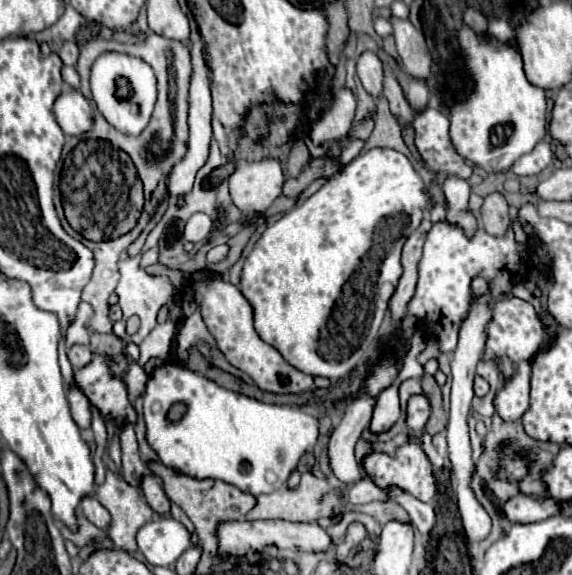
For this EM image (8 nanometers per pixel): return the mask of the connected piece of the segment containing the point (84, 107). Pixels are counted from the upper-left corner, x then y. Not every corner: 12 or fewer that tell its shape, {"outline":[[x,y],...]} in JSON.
{"outline":[[75,89],[57,97],[53,113],[65,135],[91,131],[93,109]]}

